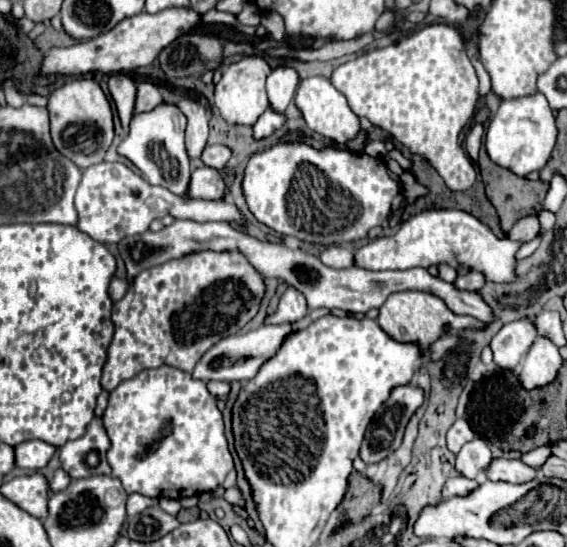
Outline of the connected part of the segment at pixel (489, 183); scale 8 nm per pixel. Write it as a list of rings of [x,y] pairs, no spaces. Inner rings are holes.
[[[485,149],[479,151],[477,165],[481,171],[481,179],[485,183],[487,199],[497,209],[501,221],[517,221],[519,213],[521,213],[521,217],[527,217],[527,215],[539,211],[541,199],[545,193],[545,185],[541,181],[527,181],[503,167],[495,165],[487,157]]]

